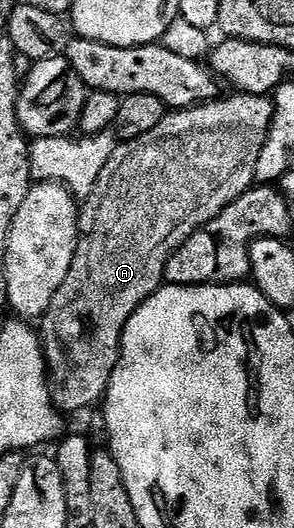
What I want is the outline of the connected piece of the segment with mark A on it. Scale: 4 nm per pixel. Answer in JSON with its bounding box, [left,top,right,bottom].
[40,92,274,414]

